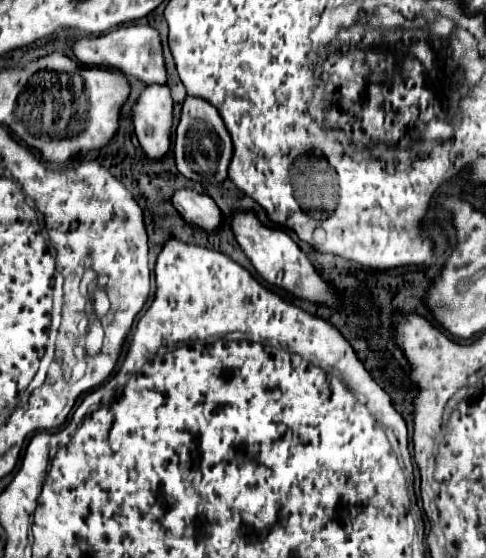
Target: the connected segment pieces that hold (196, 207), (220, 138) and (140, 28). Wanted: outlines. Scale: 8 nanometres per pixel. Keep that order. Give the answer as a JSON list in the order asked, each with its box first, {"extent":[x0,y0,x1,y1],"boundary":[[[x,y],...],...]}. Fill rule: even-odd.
[{"extent":[172,189,222,231],"boundary":[[[178,189],[172,197],[172,205],[178,209],[186,223],[196,223],[206,231],[212,231],[222,223],[218,205],[206,193],[198,193],[194,189]]]},{"extent":[174,95,232,185],"boundary":[[[186,95],[182,103],[180,123],[174,135],[174,159],[176,159],[178,171],[192,181],[202,181],[202,185],[220,183],[226,179],[230,157],[232,157],[232,139],[216,107],[202,97]]]},{"extent":[72,23,166,83],"boundary":[[[134,23],[118,27],[116,31],[108,31],[98,37],[84,37],[72,43],[72,53],[84,65],[108,65],[122,71],[128,77],[136,77],[150,83],[166,83],[166,67],[162,57],[162,45],[158,31],[149,25]]]}]

